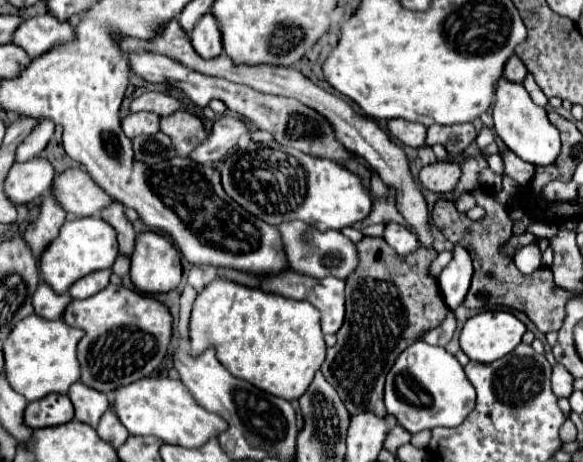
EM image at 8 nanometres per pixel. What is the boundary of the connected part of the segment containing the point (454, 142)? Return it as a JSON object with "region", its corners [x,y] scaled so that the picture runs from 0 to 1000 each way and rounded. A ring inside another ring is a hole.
{"region":[[[794,266],[794,271],[774,271],[774,275],[760,275],[760,271],[743,271],[732,279],[732,301],[729,314],[743,318],[746,310],[756,310],[770,335],[787,335],[798,327],[798,318],[815,305],[815,275],[808,266]]]}

